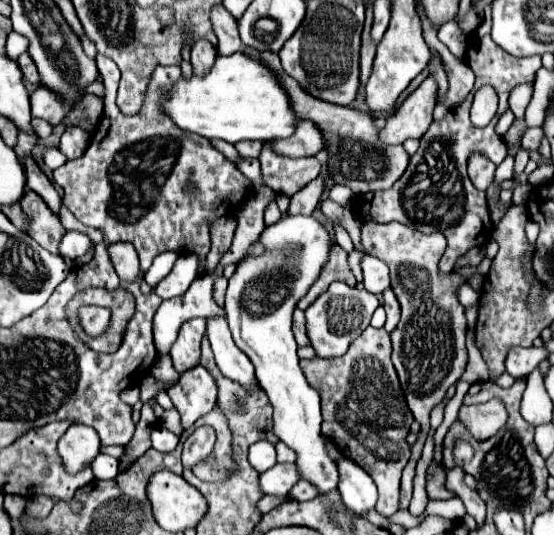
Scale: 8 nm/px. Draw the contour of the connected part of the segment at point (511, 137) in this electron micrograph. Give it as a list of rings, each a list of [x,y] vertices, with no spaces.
[[[521,117],[521,119],[517,119],[513,125],[511,125],[511,129],[505,133],[505,143],[507,143],[507,151],[511,153],[511,149],[513,149],[513,145],[523,137],[523,133],[527,131],[529,127],[527,127],[527,123],[525,123],[525,117]]]

